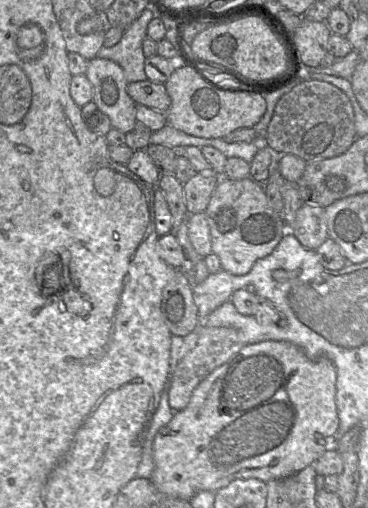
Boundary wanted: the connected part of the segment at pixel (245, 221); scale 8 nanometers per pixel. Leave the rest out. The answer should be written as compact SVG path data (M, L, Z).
M221 176L205 214L210 226L211 250L218 256L222 270L233 275L246 275L249 273L257 260L272 253L286 233L286 223L282 218L282 213L277 213L270 206L263 185L257 183L251 177L230 179Z

